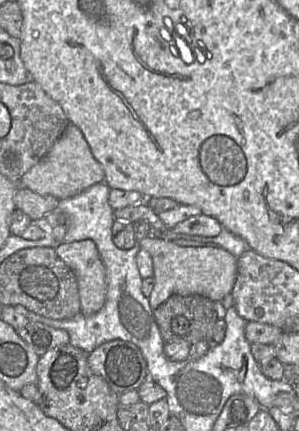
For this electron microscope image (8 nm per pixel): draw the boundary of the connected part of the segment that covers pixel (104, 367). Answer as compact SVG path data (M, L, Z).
M113 340L100 345L88 354L88 364L119 395L138 390L149 378L145 358L131 342Z

